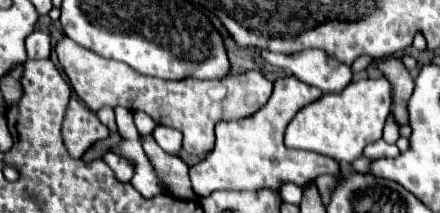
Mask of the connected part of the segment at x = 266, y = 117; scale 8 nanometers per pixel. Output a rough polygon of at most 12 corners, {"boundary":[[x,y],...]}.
{"boundary":[[275,81],[253,117],[215,127],[213,151],[189,169],[213,191],[307,187],[337,161],[285,147],[299,109],[323,93]]}

